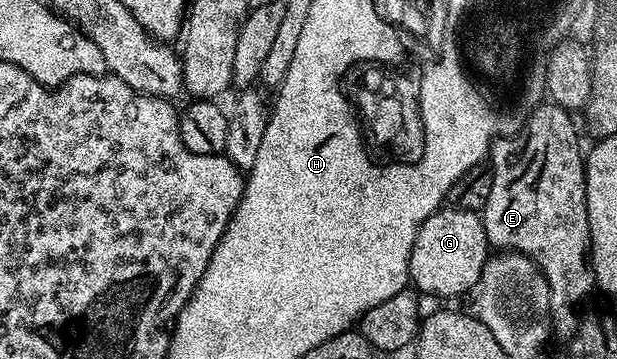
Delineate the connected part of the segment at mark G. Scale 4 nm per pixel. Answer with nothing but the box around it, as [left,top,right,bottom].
[407,207,489,297]

